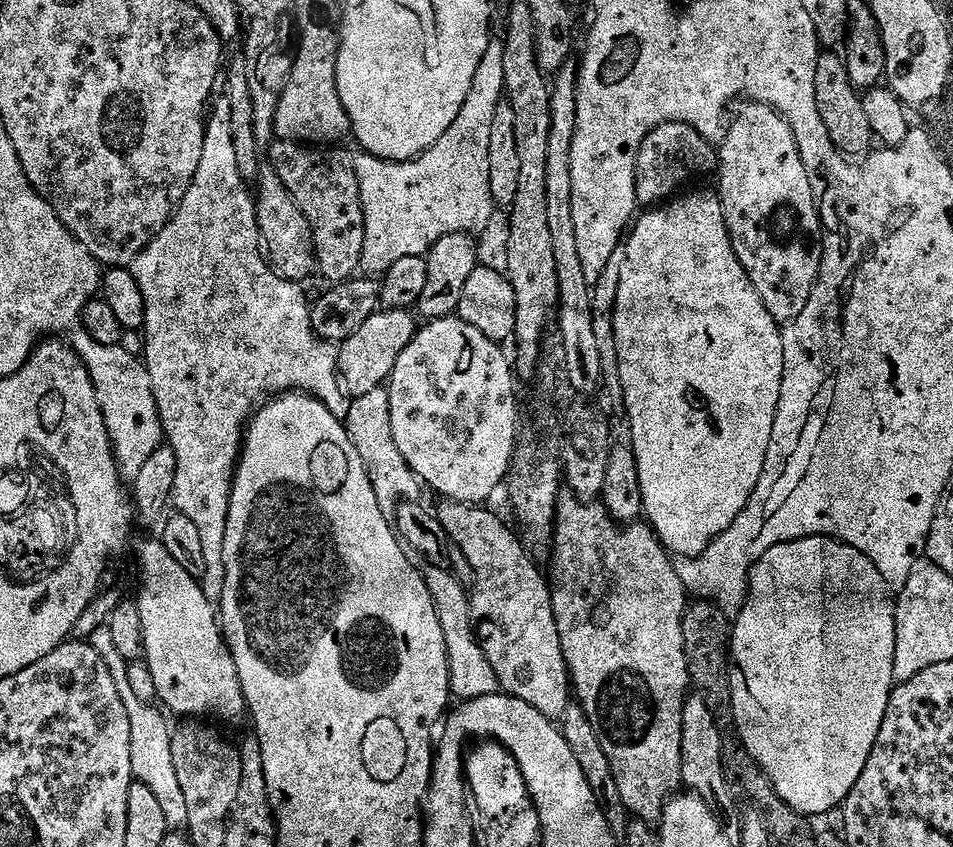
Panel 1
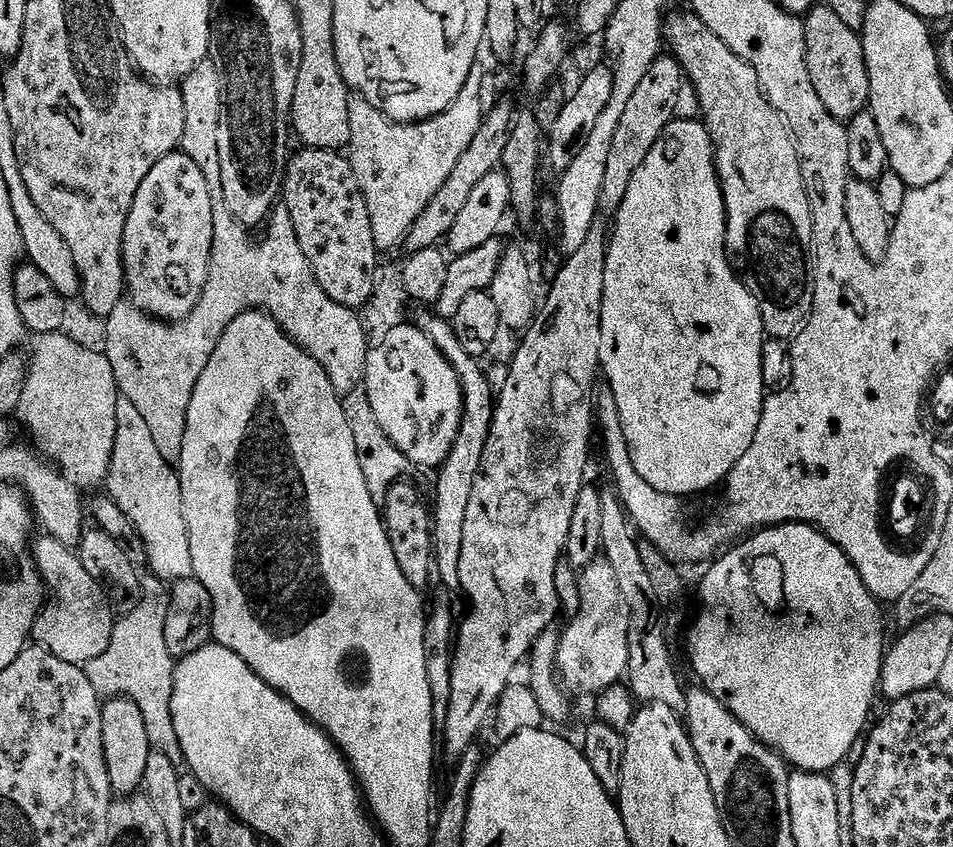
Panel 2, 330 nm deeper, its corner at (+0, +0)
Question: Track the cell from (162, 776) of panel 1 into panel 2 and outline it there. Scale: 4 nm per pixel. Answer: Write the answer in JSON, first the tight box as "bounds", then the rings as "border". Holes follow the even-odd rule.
{"bounds":[83,574,185,769],"border":[[[151,574],[145,575],[142,580],[142,595],[138,606],[134,606],[134,610],[130,610],[115,621],[110,646],[106,646],[106,650],[102,650],[102,654],[98,654],[98,658],[83,665],[83,670],[90,678],[90,686],[94,686],[94,690],[101,698],[125,696],[127,700],[132,700],[134,706],[138,706],[138,710],[142,712],[142,722],[146,722],[146,734],[150,734],[153,749],[166,754],[166,758],[170,758],[170,762],[174,762],[176,768],[183,769],[185,767],[184,755],[182,754],[182,746],[178,746],[178,734],[174,734],[174,722],[170,710],[176,664],[170,650],[166,650],[167,613],[168,592],[165,581]]]}

